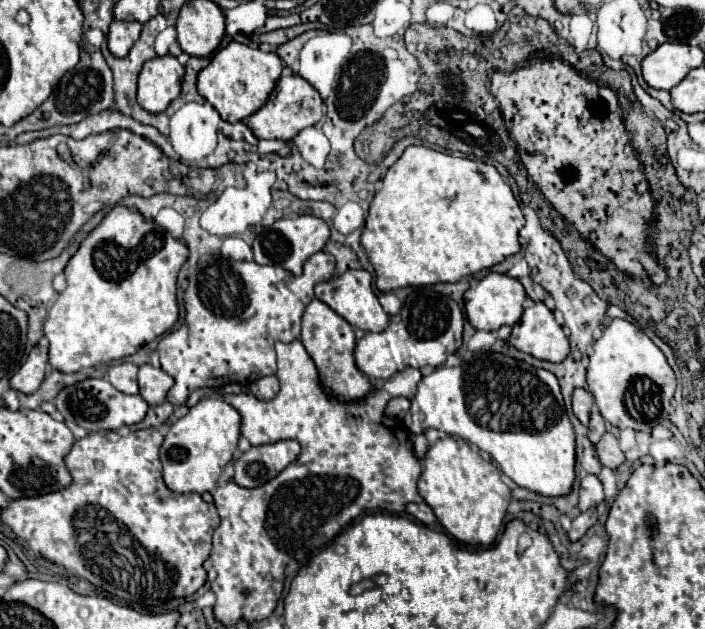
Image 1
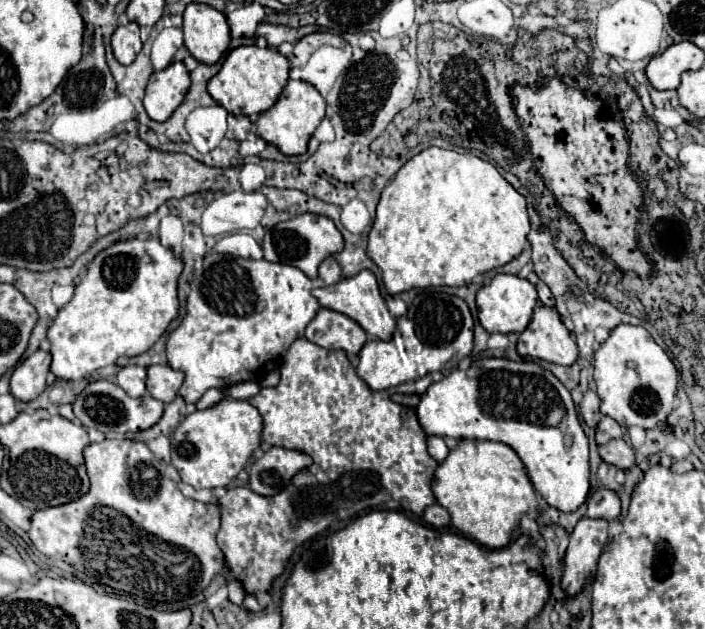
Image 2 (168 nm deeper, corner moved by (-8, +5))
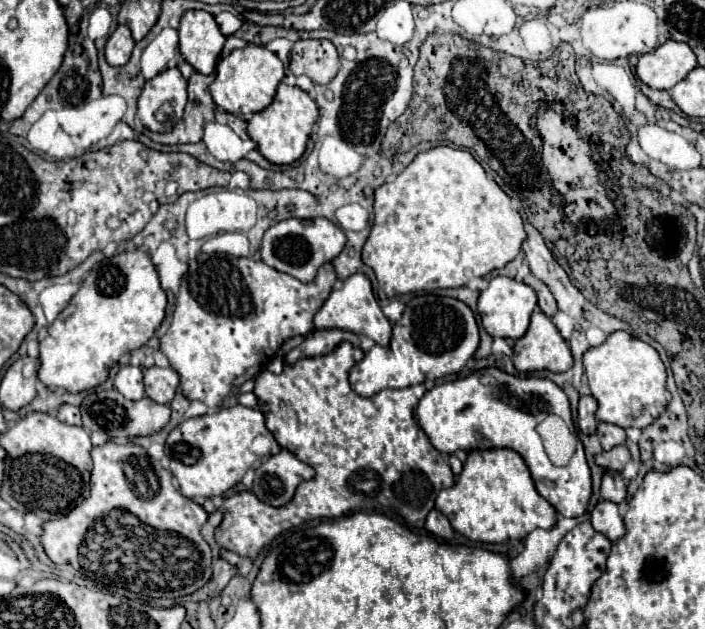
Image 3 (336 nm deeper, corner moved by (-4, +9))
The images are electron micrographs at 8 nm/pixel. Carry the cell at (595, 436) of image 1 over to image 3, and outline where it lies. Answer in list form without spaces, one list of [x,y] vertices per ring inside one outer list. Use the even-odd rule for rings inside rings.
[[[599,421],[597,435],[599,435],[599,439],[601,439],[601,447],[603,447],[605,451],[609,451],[609,449],[615,447],[615,445],[625,443],[625,431],[623,431],[621,427],[617,427],[617,425],[611,425],[611,423],[603,423],[603,421]]]

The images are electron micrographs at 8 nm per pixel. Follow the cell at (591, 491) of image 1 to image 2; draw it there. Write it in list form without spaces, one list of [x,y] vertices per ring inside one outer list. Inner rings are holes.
[[[597,489],[587,501],[587,517],[589,519],[607,519],[615,521],[621,515],[621,501],[615,491]]]

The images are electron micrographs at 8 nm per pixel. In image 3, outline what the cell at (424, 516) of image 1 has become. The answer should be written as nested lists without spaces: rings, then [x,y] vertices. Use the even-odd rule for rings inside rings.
[[[431,509],[429,515],[427,515],[427,521],[425,521],[425,529],[437,537],[443,537],[443,539],[451,539],[453,537],[453,527],[449,523],[449,519],[437,511],[437,509]]]

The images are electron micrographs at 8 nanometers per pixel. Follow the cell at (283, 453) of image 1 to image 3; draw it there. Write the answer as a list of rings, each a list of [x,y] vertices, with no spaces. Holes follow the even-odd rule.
[[[281,449],[277,455],[267,457],[255,469],[253,493],[259,501],[281,507],[291,501],[297,485],[315,475],[313,467],[299,461],[291,451]]]

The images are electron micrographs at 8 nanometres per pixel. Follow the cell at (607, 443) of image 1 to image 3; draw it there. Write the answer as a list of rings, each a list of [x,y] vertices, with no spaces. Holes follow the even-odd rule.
[[[617,445],[611,451],[603,451],[603,453],[595,455],[595,463],[601,465],[603,469],[611,469],[611,471],[621,471],[629,459],[631,459],[631,455],[625,445]]]

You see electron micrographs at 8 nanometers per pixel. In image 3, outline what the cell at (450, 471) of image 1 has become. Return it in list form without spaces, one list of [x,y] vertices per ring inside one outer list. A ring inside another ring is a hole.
[[[513,449],[469,451],[455,485],[439,491],[435,507],[447,515],[455,531],[485,543],[499,543],[497,539],[511,537],[523,539],[537,527],[549,529],[555,525],[555,507],[537,493],[525,461]]]

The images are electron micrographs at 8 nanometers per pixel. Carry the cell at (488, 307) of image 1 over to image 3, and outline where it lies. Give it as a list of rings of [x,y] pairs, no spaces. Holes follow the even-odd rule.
[[[493,277],[489,281],[487,289],[483,289],[479,295],[477,311],[481,315],[481,323],[483,323],[485,331],[491,337],[519,339],[529,327],[529,317],[531,317],[535,305],[537,305],[537,295],[529,285],[509,279],[509,277]]]

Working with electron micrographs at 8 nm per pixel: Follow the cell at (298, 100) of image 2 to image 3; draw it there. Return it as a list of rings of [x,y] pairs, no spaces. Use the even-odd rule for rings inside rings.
[[[281,83],[273,103],[253,115],[253,119],[249,121],[247,133],[255,141],[257,149],[263,153],[265,159],[269,159],[271,163],[277,163],[277,165],[287,165],[287,163],[297,161],[305,153],[309,133],[317,121],[317,115],[319,115],[319,107],[307,91],[303,91],[295,85],[291,87],[291,85]]]

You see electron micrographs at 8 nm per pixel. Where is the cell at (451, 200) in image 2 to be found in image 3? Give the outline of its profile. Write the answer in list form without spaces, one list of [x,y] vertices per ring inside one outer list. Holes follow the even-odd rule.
[[[433,147],[429,151],[421,151],[415,155],[415,159],[397,175],[393,183],[383,183],[375,191],[375,221],[371,227],[371,233],[363,245],[363,263],[369,265],[375,271],[375,277],[379,281],[379,291],[385,297],[395,297],[411,291],[427,291],[427,289],[447,289],[447,287],[463,287],[471,277],[485,277],[493,269],[499,269],[513,261],[517,253],[521,251],[521,243],[525,241],[527,233],[523,227],[521,215],[511,207],[511,197],[495,183],[493,177],[485,173],[485,169],[475,161],[475,157],[467,149],[453,149],[453,147]]]

